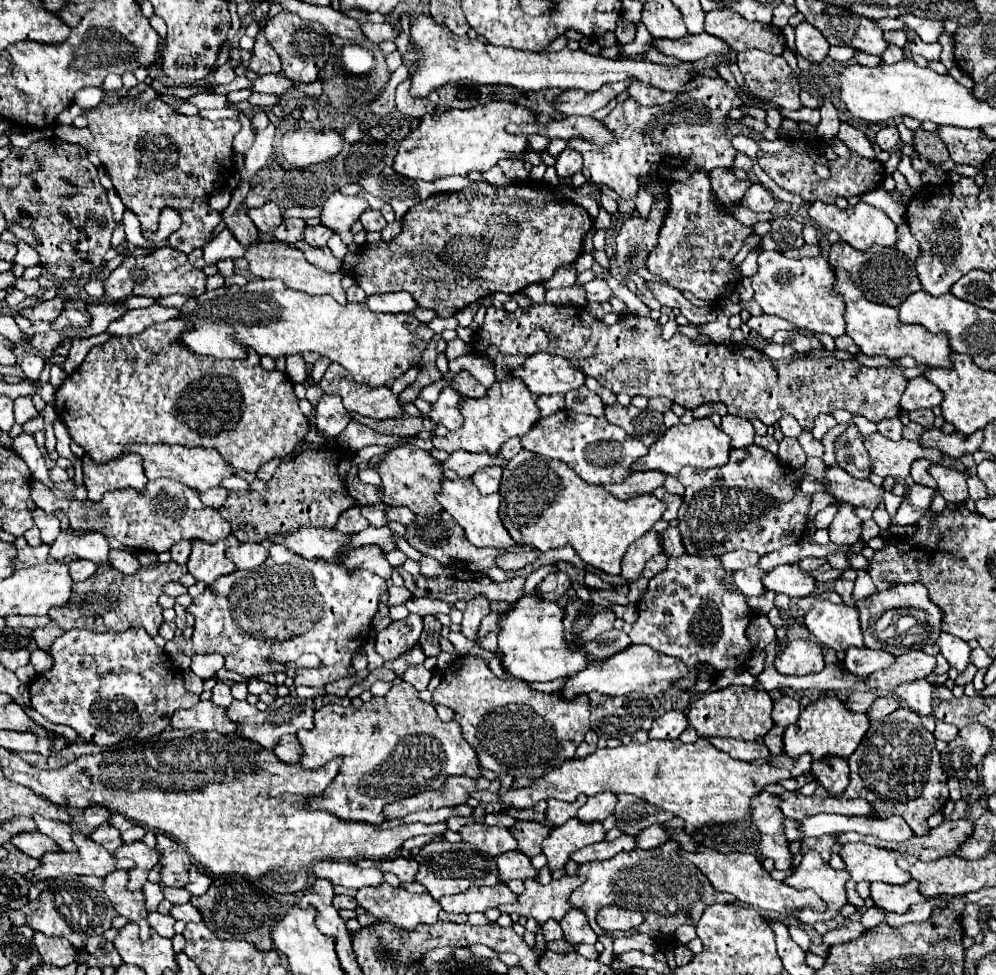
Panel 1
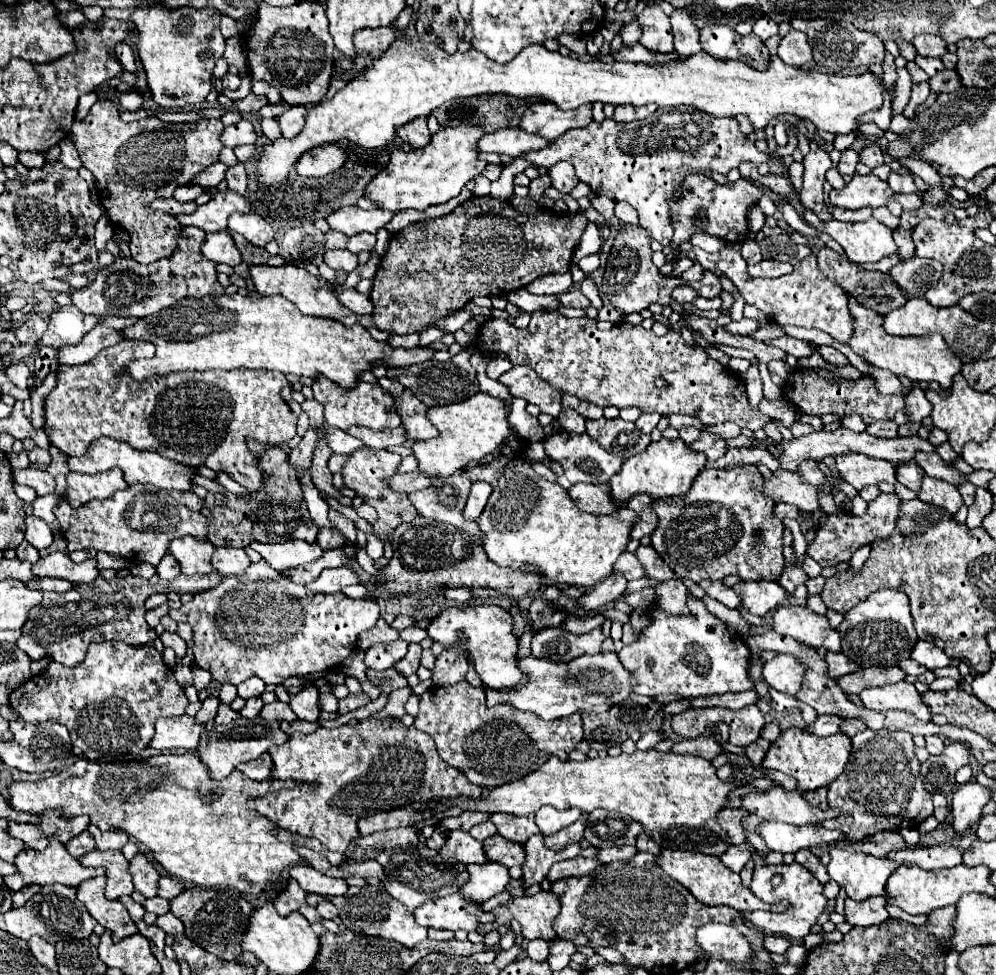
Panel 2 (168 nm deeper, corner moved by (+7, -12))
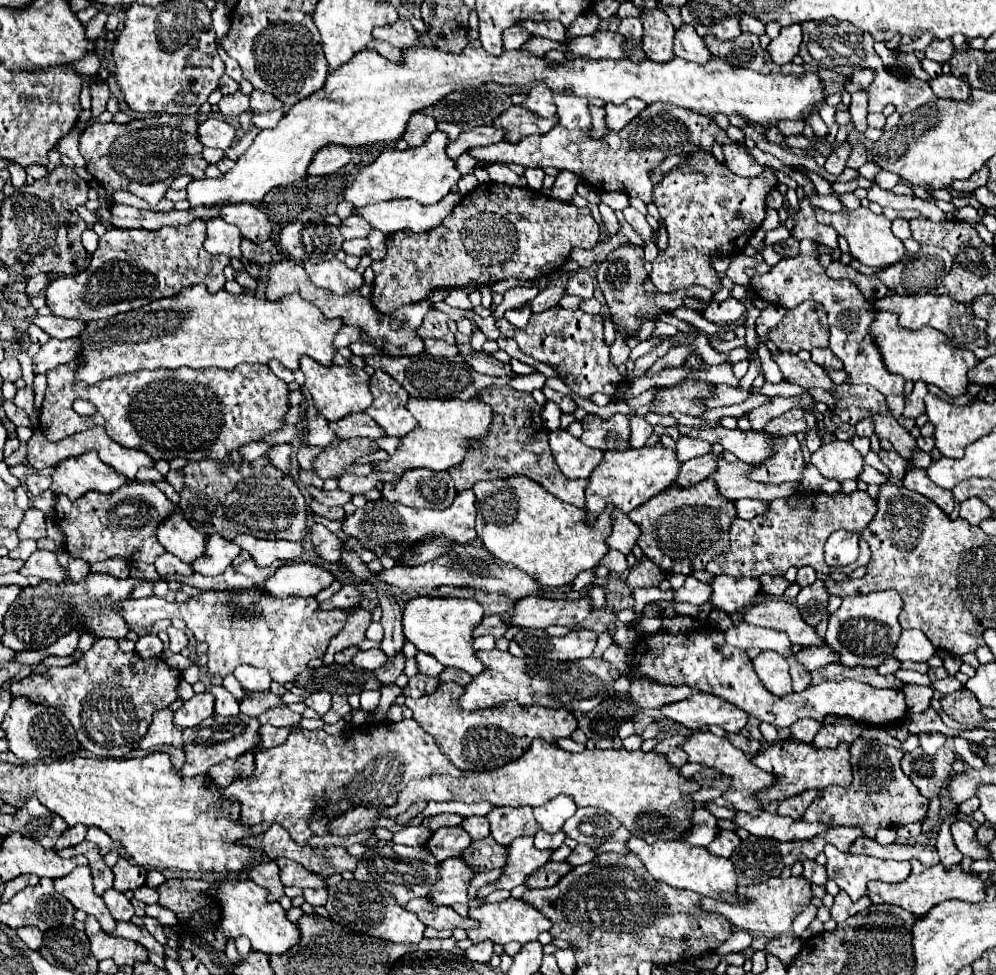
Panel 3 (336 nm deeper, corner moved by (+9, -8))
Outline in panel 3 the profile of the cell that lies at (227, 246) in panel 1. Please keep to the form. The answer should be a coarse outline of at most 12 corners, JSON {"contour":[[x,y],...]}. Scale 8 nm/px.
{"contour":[[221,217],[207,221],[205,251],[241,257],[237,227]]}

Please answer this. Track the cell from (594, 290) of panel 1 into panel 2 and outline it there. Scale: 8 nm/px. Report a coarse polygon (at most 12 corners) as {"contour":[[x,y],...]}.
{"contour":[[579,289],[557,297],[563,307],[589,307],[591,303]]}

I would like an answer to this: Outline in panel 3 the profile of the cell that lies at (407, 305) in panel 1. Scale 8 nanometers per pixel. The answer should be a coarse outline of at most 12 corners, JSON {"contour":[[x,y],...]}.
{"contour":[[343,261],[303,265],[311,283],[333,295],[361,291],[363,275]]}

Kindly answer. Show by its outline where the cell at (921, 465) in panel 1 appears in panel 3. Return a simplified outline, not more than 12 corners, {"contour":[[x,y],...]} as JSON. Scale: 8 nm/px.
{"contour":[[895,449],[879,457],[893,477],[905,477],[907,461]]}

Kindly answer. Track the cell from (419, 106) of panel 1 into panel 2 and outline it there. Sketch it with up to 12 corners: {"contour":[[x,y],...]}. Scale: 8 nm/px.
{"contour":[[417,117],[397,133],[411,147],[431,141],[427,117]]}

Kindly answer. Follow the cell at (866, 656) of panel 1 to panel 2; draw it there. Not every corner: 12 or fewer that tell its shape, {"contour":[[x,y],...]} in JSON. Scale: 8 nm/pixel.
{"contour":[[825,653],[827,675],[839,679],[857,671],[843,653]]}

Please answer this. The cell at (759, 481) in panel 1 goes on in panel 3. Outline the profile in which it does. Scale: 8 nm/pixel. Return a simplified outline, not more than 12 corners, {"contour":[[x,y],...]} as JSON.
{"contour":[[709,477],[631,511],[637,543],[667,573],[727,551],[737,517]]}

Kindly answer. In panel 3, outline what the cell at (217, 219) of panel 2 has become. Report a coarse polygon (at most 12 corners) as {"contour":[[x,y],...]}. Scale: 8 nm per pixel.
{"contour":[[127,205],[101,207],[95,215],[119,229],[179,227],[209,221],[223,205],[187,211],[141,211]]}

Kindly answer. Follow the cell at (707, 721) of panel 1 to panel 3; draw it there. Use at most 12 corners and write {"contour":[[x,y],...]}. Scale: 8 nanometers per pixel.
{"contour":[[699,693],[661,707],[691,731],[719,725],[739,733],[749,715],[715,695]]}

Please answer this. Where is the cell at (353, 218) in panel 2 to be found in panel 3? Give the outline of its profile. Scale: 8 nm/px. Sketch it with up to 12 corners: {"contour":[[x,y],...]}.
{"contour":[[449,193],[435,205],[383,201],[353,213],[385,235],[421,233],[439,225],[459,201]]}

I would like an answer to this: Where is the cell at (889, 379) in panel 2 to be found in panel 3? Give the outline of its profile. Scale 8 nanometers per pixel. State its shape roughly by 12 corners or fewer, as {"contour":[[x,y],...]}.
{"contour":[[815,241],[751,277],[759,299],[783,309],[809,299],[829,317],[829,347],[849,383],[903,395],[869,337],[871,305],[835,281]]}

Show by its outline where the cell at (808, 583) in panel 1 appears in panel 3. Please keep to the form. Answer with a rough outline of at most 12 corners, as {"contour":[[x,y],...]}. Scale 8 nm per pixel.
{"contour":[[715,577],[711,603],[743,611],[761,593],[759,579]]}

